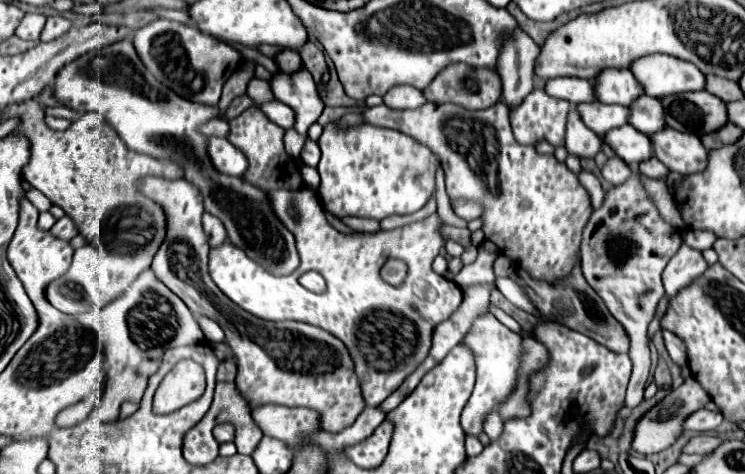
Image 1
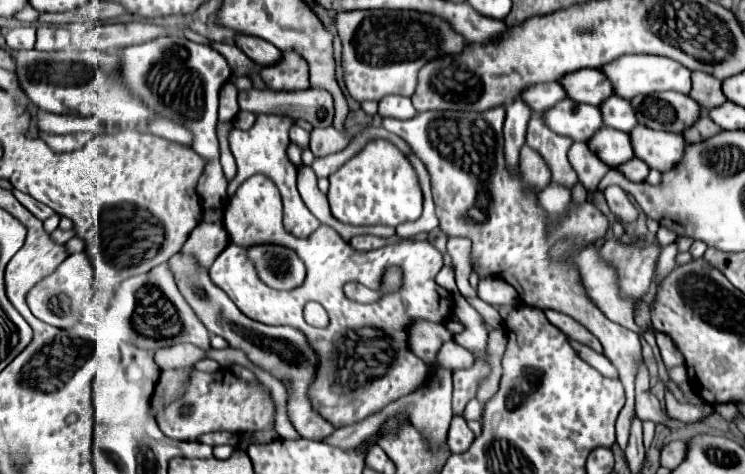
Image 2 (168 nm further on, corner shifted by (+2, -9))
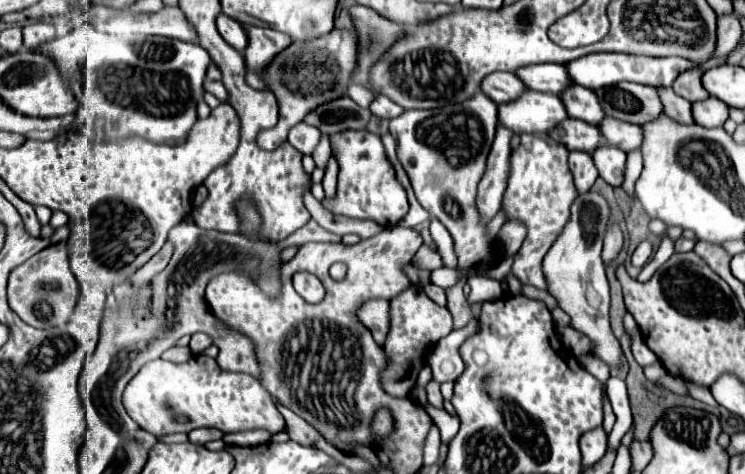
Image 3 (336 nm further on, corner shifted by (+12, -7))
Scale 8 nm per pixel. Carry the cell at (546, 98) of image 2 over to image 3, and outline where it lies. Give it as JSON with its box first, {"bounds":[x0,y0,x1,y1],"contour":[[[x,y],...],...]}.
{"bounds":[480,74,526,104],"contour":[[[488,74],[488,78],[482,80],[480,88],[496,104],[510,102],[526,90],[526,86],[520,82],[520,78],[516,78],[516,74]]]}

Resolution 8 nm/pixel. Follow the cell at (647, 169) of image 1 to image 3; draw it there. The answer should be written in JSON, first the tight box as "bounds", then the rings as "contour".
{"bounds":[592,146,626,186],"contour":[[[600,146],[592,152],[594,164],[600,172],[600,176],[610,184],[610,186],[620,186],[624,178],[624,164],[626,164],[626,152],[616,150],[614,146]]]}

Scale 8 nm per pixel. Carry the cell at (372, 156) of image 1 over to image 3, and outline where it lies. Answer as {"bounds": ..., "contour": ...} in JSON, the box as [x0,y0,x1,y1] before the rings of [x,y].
{"bounds":[324,130,408,228],"contour":[[[346,130],[328,136],[338,162],[338,192],[334,200],[324,200],[324,206],[334,214],[344,214],[360,220],[374,220],[384,228],[396,226],[408,212],[406,190],[396,180],[394,168],[384,154],[380,136],[372,132]]]}

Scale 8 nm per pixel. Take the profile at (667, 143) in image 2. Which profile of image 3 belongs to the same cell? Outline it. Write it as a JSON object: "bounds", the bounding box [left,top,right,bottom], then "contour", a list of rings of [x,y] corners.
{"bounds":[600,118,642,152],"contour":[[[604,118],[600,124],[600,134],[604,136],[606,144],[610,146],[616,146],[624,152],[630,152],[630,150],[636,150],[640,148],[642,144],[642,130],[640,126],[636,124],[630,124],[630,122],[620,122],[616,118]]]}

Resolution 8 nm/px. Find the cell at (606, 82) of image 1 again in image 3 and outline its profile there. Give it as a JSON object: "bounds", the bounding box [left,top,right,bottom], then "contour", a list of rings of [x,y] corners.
{"bounds":[516,64,572,94],"contour":[[[552,64],[522,66],[520,70],[516,70],[516,76],[524,82],[526,88],[532,88],[538,92],[548,92],[548,94],[550,92],[560,94],[564,88],[568,88],[572,84],[564,66],[552,66]]]}

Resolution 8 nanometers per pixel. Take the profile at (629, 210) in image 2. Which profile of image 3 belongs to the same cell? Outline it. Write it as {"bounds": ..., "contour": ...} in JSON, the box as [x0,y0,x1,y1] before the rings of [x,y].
{"bounds":[602,224,624,266],"contour":[[[616,224],[610,226],[608,232],[606,232],[604,250],[602,250],[602,262],[604,262],[606,266],[610,266],[610,264],[618,258],[620,250],[622,250],[622,244],[624,244],[624,236],[622,236],[620,228],[618,228]]]}

